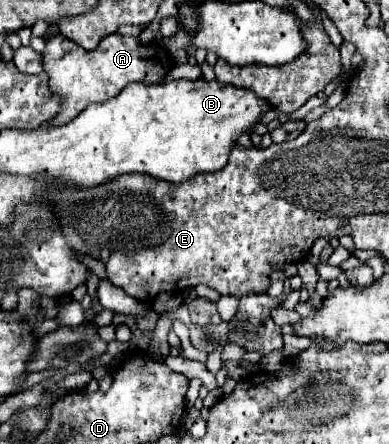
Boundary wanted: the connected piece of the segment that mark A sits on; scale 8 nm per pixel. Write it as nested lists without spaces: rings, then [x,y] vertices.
[[[58,33],[46,41],[46,51],[42,57],[44,71],[50,77],[50,91],[64,97],[60,113],[48,125],[70,123],[90,103],[110,101],[132,81],[160,83],[172,67],[170,55],[160,45],[142,45],[136,37],[122,37],[118,33],[104,37],[94,51],[80,49],[76,43]]]

